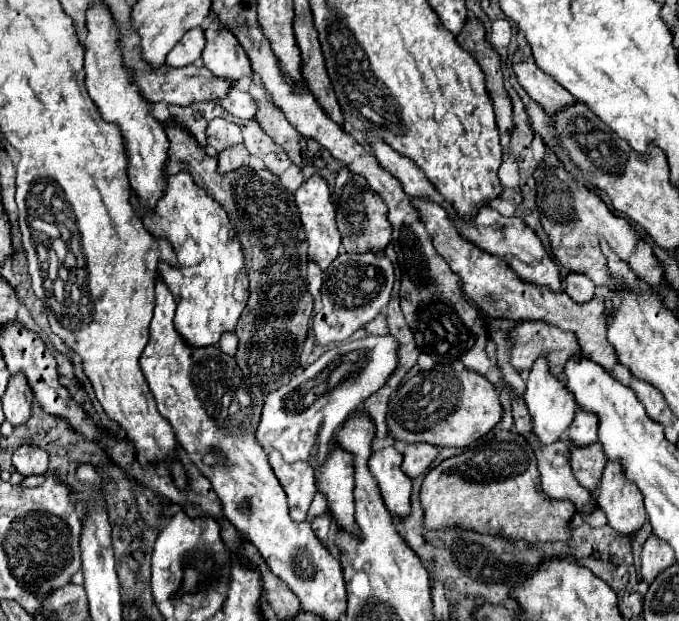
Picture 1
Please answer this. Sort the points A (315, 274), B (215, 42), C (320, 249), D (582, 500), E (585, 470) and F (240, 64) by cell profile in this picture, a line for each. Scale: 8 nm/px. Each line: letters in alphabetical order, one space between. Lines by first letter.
A
B F
C
D
E

